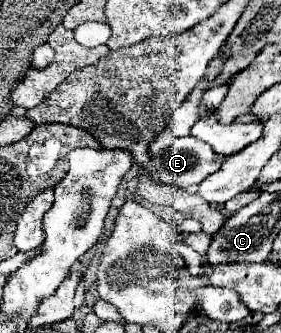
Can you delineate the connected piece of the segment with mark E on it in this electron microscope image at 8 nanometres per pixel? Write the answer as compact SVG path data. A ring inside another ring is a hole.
M169 126L153 136L149 142L149 156L153 158L153 166L157 166L157 176L163 184L173 184L183 190L201 184L209 174L217 172L217 168L225 162L225 158L217 156L209 144L193 138L193 136L175 136Z

